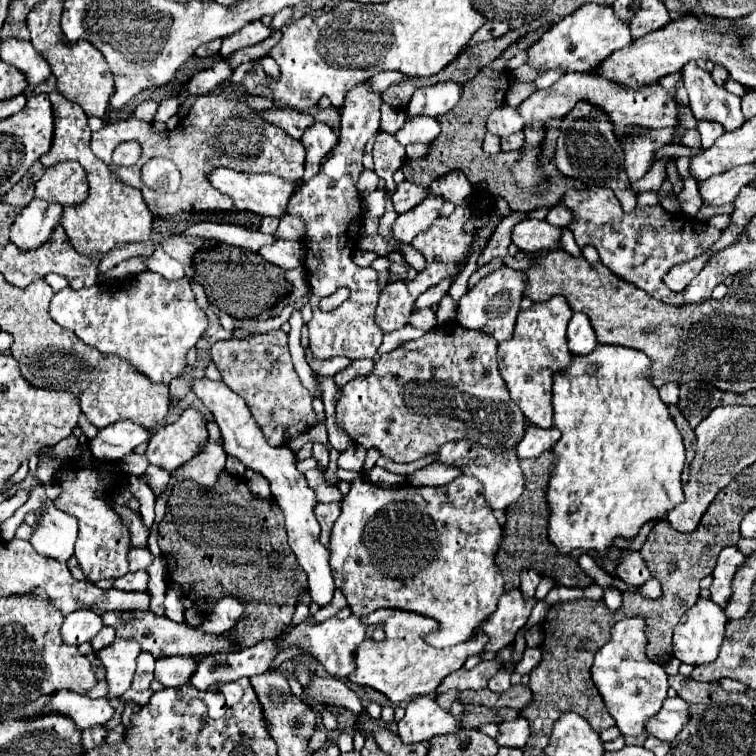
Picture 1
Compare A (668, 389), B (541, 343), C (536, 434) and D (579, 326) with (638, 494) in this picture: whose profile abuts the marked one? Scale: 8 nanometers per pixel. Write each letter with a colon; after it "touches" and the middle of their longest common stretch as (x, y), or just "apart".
A: touches (661, 398)
B: touches (551, 389)
C: touches (559, 438)
D: touches (588, 353)

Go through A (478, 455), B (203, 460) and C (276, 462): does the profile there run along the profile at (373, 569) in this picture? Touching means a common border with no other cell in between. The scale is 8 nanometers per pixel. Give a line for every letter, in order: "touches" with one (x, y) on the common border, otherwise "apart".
A: touches (482, 486)
B: apart
C: touches (330, 569)

